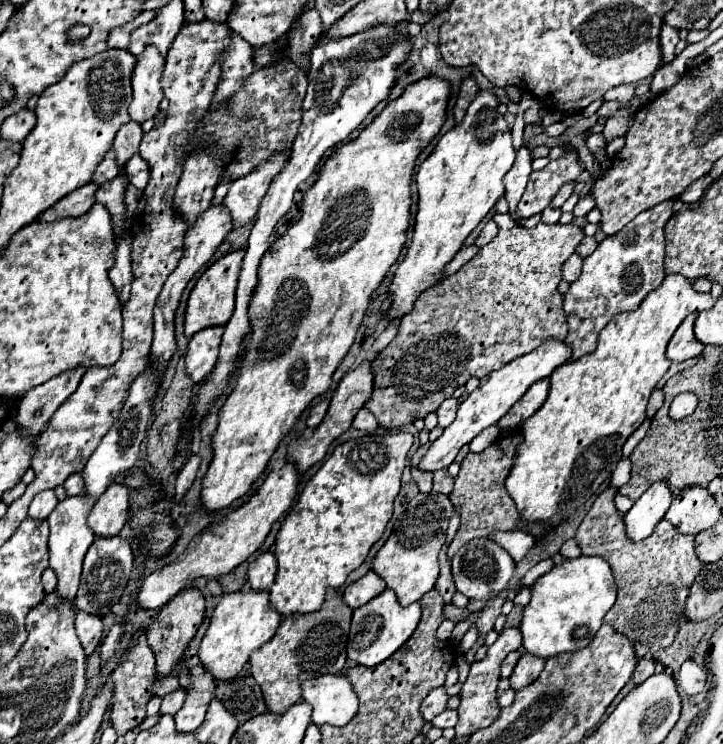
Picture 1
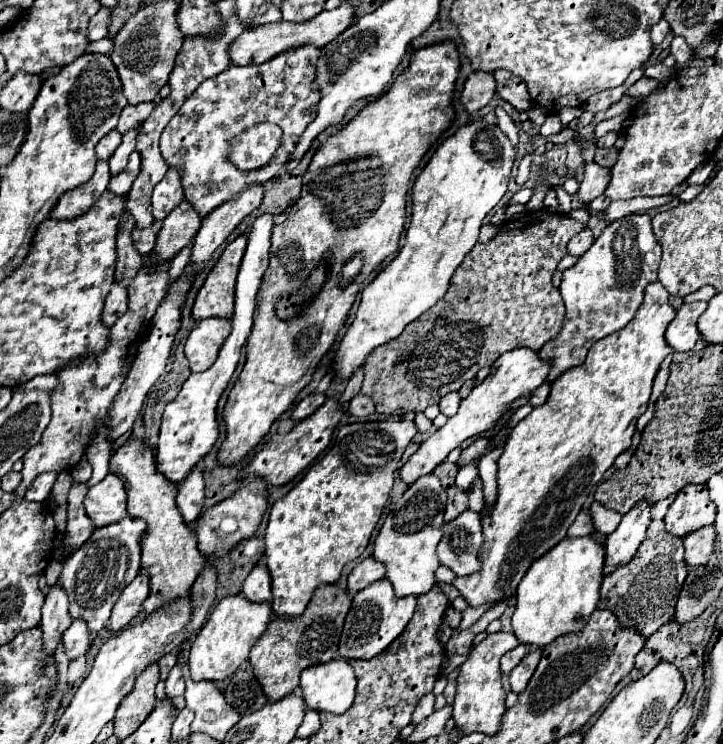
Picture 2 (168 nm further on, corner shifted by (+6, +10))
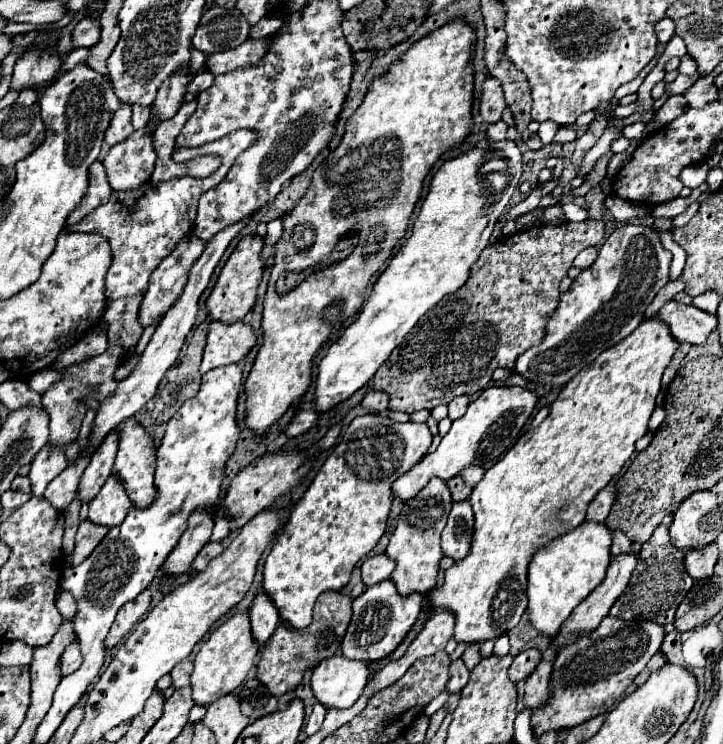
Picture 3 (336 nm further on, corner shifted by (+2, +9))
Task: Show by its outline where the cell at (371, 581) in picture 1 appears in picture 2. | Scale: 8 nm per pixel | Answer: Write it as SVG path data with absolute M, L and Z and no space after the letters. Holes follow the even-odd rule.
M369 557L369 559L361 561L361 563L351 571L347 589L349 589L349 593L357 593L357 591L361 591L363 587L367 587L369 583L373 583L373 581L377 581L377 579L383 579L383 577L385 577L385 565L379 563L379 561L375 561L373 557Z

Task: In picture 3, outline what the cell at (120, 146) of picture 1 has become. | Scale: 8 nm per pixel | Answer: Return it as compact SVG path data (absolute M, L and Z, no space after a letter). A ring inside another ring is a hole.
M133 106L133 116L131 116L133 128L135 128L135 130L143 128L143 126L147 124L149 116L151 116L151 110L149 110L147 106Z

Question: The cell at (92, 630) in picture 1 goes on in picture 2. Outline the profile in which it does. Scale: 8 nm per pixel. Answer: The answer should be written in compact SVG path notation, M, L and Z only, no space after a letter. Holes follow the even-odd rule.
M73 621L73 625L65 631L63 647L69 659L77 659L89 651L91 641L89 633L85 633L85 621Z

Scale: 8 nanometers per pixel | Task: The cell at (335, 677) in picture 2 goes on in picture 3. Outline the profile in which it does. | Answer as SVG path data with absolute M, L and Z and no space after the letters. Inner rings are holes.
M333 656L313 668L311 690L325 708L351 708L369 682L365 662Z

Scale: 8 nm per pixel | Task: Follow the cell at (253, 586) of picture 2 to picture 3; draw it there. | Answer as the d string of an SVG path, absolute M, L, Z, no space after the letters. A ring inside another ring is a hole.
M259 592L253 598L253 604L249 608L249 616L251 616L251 630L255 640L263 646L269 636L275 632L275 628L279 626L279 614L277 608L267 600L269 596L265 592Z

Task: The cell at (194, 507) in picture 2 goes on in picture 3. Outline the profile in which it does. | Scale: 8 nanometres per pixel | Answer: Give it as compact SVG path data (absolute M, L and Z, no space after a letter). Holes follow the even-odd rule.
M197 510L197 514L189 516L189 526L169 558L163 564L163 572L171 576L185 574L191 568L197 552L209 542L209 534L213 530L213 516L205 514L205 510Z

